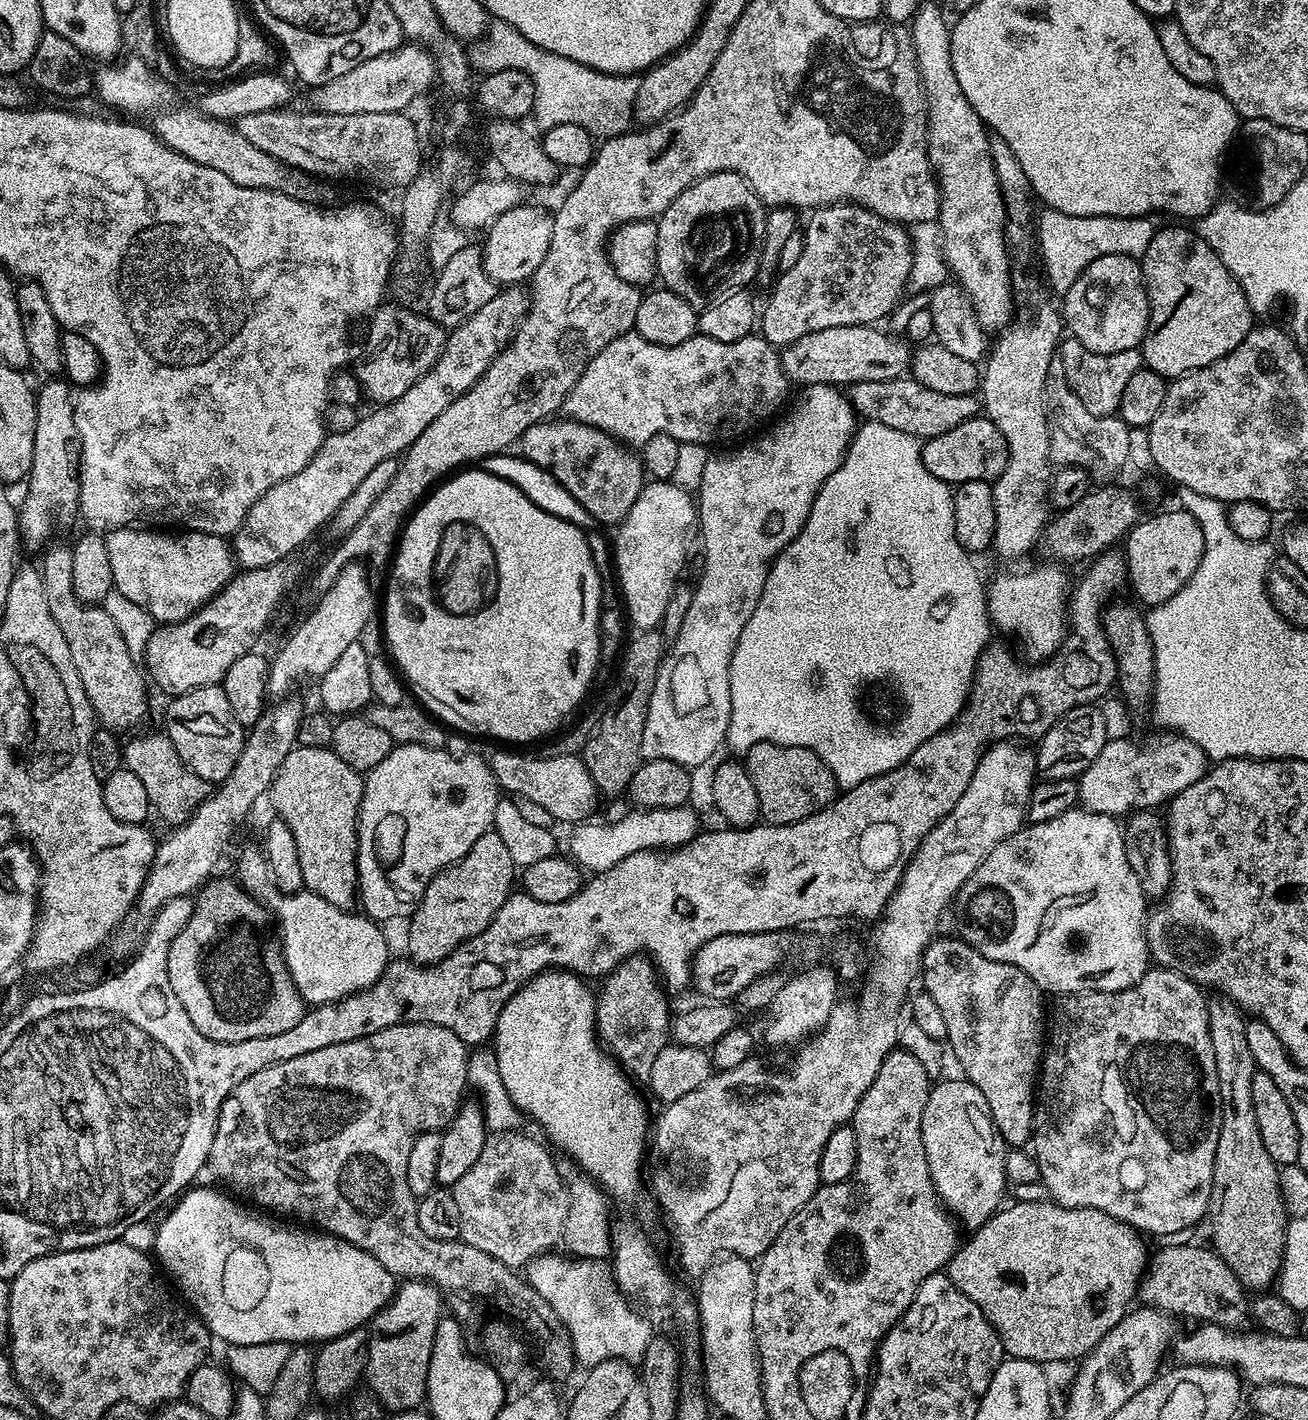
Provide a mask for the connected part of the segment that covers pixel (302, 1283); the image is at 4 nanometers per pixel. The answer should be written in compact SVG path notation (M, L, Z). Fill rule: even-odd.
M197 1186L189 1187L187 1191L167 1209L167 1212L169 1211L168 1217L166 1217L161 1224L157 1223L155 1225L156 1242L154 1245L154 1256L158 1261L159 1267L167 1273L170 1280L170 1275L172 1275L173 1281L171 1280L171 1283L173 1285L176 1283L177 1286L184 1291L185 1297L183 1296L183 1299L187 1301L189 1305L191 1305L190 1303L193 1304L191 1307L194 1309L195 1315L203 1320L209 1333L211 1333L217 1341L224 1340L223 1343L225 1345L241 1344L242 1346L254 1346L255 1344L265 1344L266 1342L286 1342L293 1346L312 1346L317 1342L338 1338L342 1334L346 1334L355 1328L365 1327L365 1325L371 1321L372 1317L377 1316L377 1314L392 1301L393 1296L395 1296L398 1287L397 1277L392 1276L390 1270L386 1270L386 1266L382 1266L382 1262L378 1262L370 1254L366 1254L366 1250L362 1250L358 1246L354 1246L345 1240L340 1240L336 1236L327 1235L320 1230L309 1230L304 1226L292 1226L296 1228L287 1228L287 1226L283 1224L283 1222L285 1223L283 1219L273 1218L271 1215L265 1214L263 1211L257 1210L255 1207L233 1198L227 1191L224 1191L225 1193L215 1192L212 1188L196 1187Z

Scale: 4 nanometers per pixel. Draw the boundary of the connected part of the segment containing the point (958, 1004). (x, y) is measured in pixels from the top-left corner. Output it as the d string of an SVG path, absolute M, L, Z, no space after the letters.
M941 938L933 939L932 943L929 944L928 948L924 951L924 962L922 965L922 988L923 991L926 991L930 994L930 998L934 998L935 1004L938 1005L938 1010L942 1010L942 1019L946 1022L946 1034L948 1035L948 1039L946 1041L947 1047L950 1049L952 1047L952 1052L954 1055L956 1055L956 1060L958 1063L960 1063L960 1068L962 1071L963 1079L968 1080L970 1083L972 1083L974 1086L978 1086L978 1089L981 1090L982 1095L984 1098L986 1098L986 1104L989 1107L990 1114L992 1115L994 1126L997 1128L998 1134L1001 1135L1002 1139L1004 1139L1004 1143L1006 1143L1008 1146L1013 1146L1013 1144L1024 1144L1027 1145L1029 1141L1032 1139L1032 1113L1034 1111L1034 1089L1037 1087L1038 1084L1038 1073L1040 1070L1040 1066L1042 1063L1042 1057L1044 1055L1044 1046L1046 1043L1046 1004L1044 1008L1044 1000L1045 997L1042 995L1042 990L1037 986L1036 983L1034 983L1031 978L1029 978L1028 975L1025 974L1022 970L1018 970L1014 966L1010 966L1009 964L1003 964L1002 962L994 962L993 960L988 960L985 958L982 953L980 953L978 950L974 950L967 944L964 939L962 938L955 938L956 940L940 940Z

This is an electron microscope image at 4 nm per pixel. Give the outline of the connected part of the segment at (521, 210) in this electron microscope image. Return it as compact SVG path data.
M521 202L515 208L506 210L506 214L502 214L486 229L488 237L482 243L485 274L497 286L520 286L531 281L532 275L546 257L553 231L553 213L536 204Z

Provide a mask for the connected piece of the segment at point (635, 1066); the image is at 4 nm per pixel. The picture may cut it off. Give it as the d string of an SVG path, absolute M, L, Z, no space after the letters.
M647 955L626 958L603 977L596 996L596 1035L609 1056L637 1081L647 1081L654 1058L670 1043L674 1017L668 1009L669 993L662 987L656 965Z

